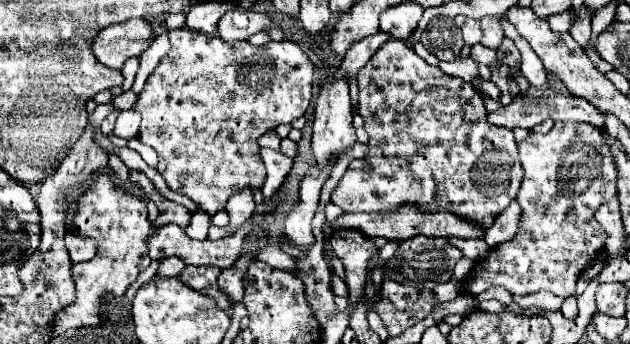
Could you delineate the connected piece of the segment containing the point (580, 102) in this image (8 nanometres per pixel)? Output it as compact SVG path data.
M547 72L547 84L545 86L533 86L529 84L529 88L525 92L519 92L519 96L509 104L503 106L495 112L487 114L487 122L491 122L493 126L503 126L503 128L527 128L531 130L535 124L541 124L543 120L555 120L555 122L589 122L593 126L605 126L605 116L591 106L587 100L573 96L567 86L563 86L563 82L559 82L559 78L555 78L555 74Z

